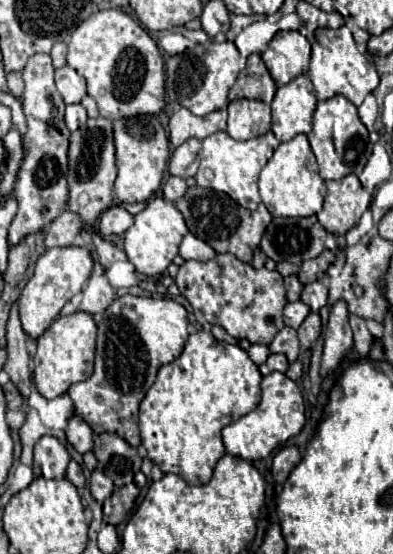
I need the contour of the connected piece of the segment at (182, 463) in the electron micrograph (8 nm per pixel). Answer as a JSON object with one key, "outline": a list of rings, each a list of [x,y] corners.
{"outline":[[[210,332],[190,334],[182,354],[172,364],[166,364],[158,370],[156,382],[146,392],[140,404],[140,438],[142,438],[142,446],[148,452],[148,458],[154,464],[158,464],[162,472],[178,474],[192,486],[208,484],[216,462],[226,452],[220,430],[258,406],[260,380],[262,380],[262,374],[258,366],[250,360],[246,350],[242,350],[238,344],[222,346],[214,340]]]}

